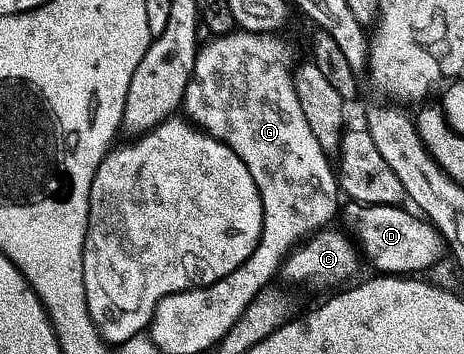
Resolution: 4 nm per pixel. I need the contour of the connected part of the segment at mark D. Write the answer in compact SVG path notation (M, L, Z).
M353 202L347 205L344 208L347 224L345 227L360 245L361 255L370 259L372 267L382 271L379 273L403 278L426 274L422 272L428 271L441 258L442 252L444 253L444 241L437 228L421 215L413 211L405 212L405 207L393 208Z

